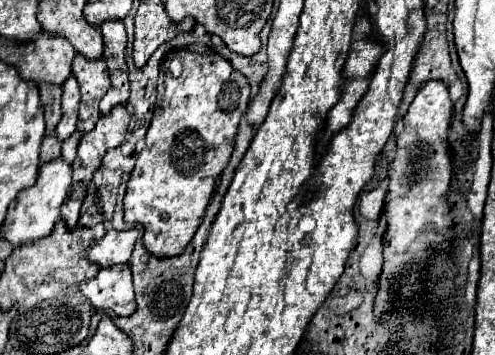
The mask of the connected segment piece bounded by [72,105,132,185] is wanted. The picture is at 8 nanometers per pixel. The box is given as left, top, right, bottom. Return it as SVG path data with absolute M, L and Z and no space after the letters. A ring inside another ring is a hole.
M116 105L108 115L102 115L96 127L80 139L78 155L72 163L74 185L90 183L108 149L124 143L132 115L124 105Z

